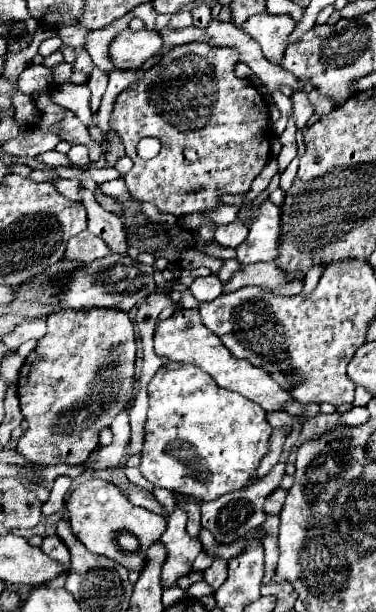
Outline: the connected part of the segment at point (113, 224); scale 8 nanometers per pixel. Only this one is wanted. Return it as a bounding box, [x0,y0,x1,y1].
[83,189,129,255]

